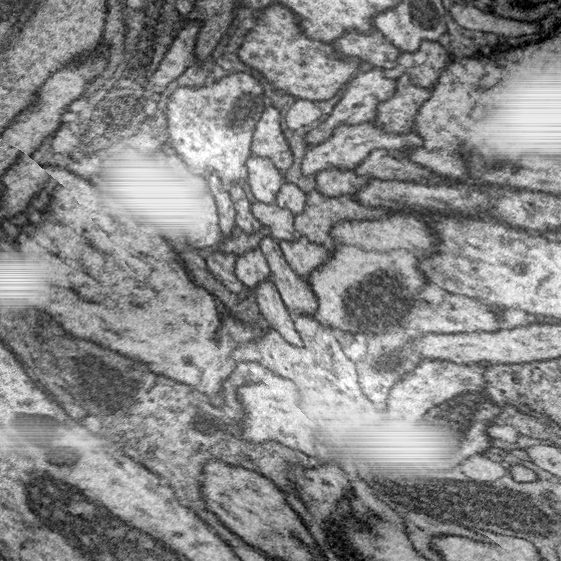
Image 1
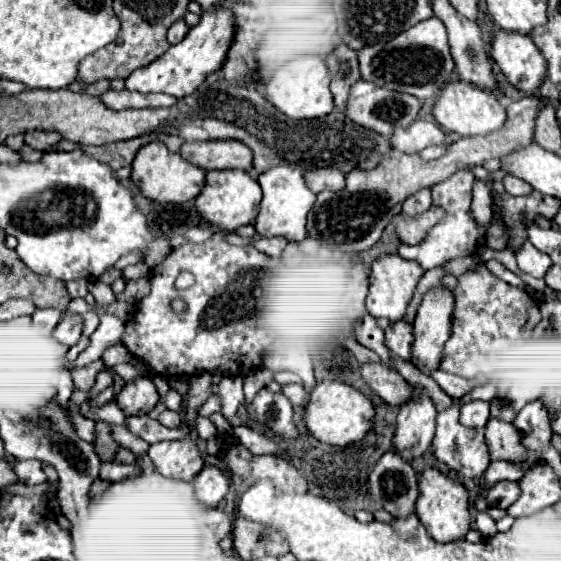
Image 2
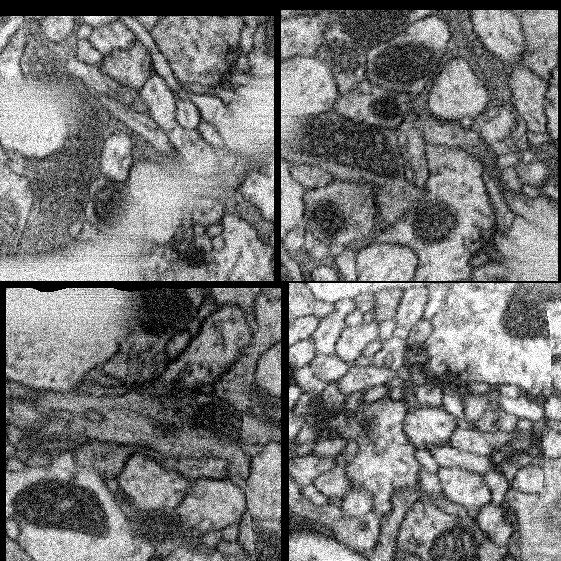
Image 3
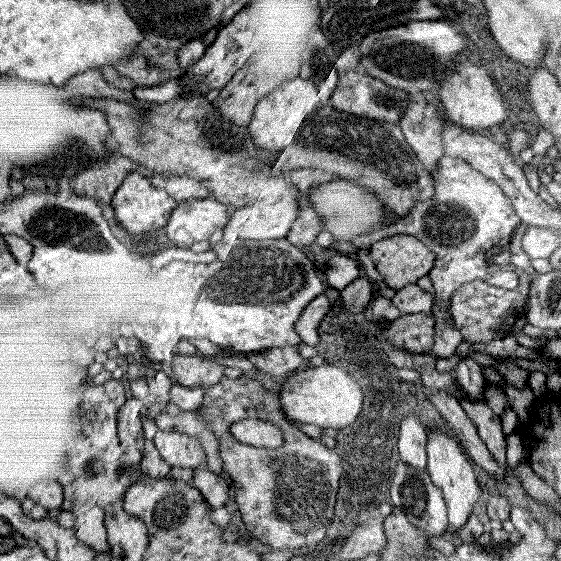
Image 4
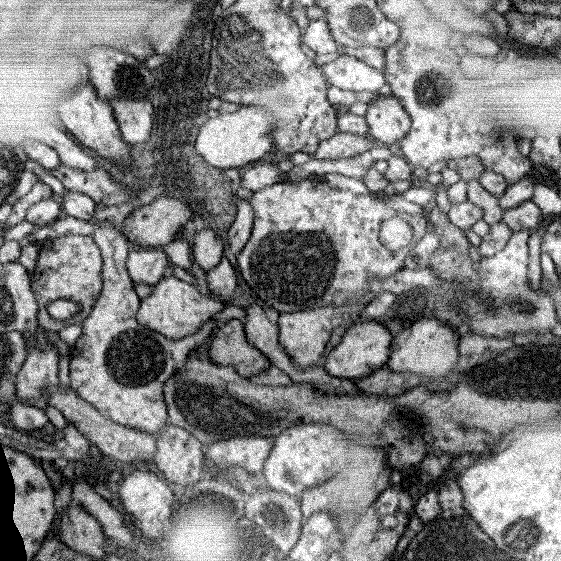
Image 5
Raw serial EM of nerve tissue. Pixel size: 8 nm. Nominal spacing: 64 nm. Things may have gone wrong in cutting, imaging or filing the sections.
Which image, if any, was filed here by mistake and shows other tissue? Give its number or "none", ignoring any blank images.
1

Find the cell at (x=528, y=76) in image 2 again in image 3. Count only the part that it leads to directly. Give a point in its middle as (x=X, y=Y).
(x=501, y=31)

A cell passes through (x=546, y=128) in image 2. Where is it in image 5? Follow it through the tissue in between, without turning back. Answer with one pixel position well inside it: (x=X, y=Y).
(x=82, y=532)

